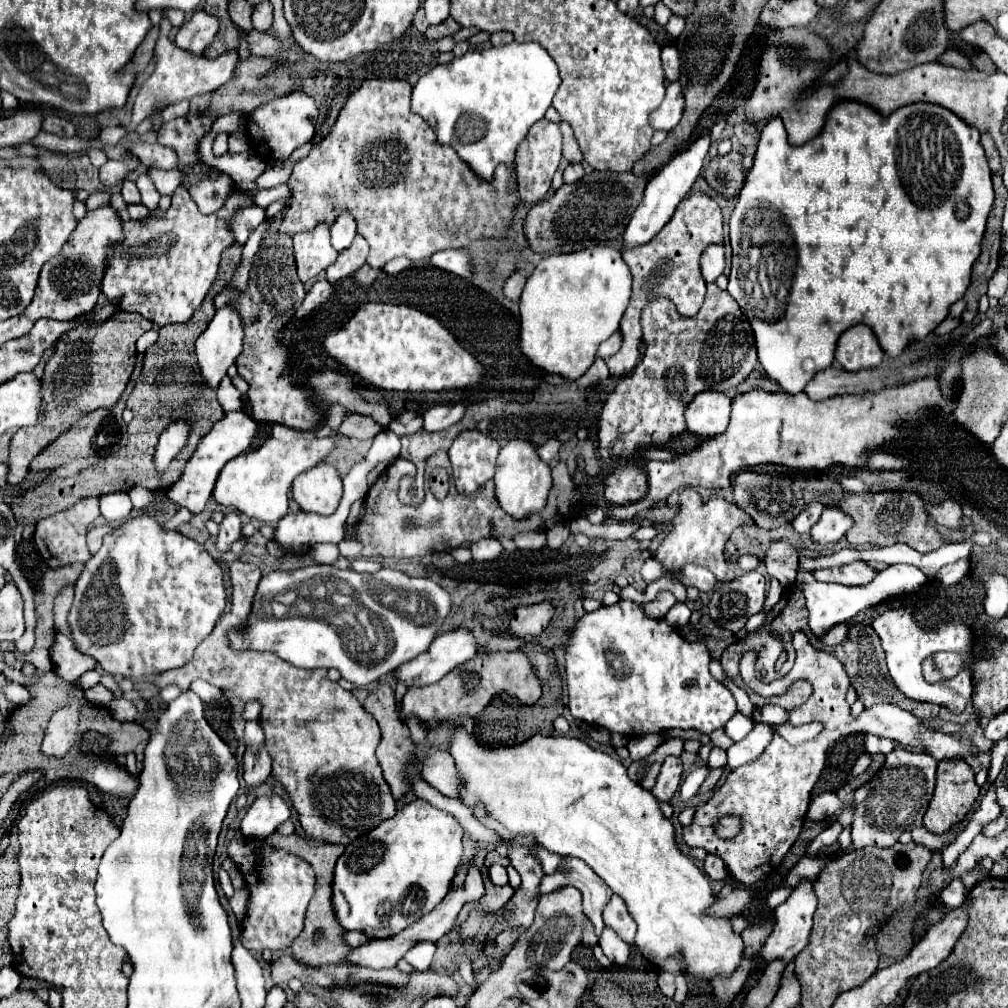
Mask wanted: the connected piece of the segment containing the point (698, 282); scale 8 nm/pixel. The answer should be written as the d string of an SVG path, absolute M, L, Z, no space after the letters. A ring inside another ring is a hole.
M692 193L686 197L672 219L660 229L660 233L640 249L628 249L622 253L630 273L632 273L632 297L620 321L620 331L624 337L624 345L620 353L604 359L610 375L620 377L628 375L640 361L640 343L642 343L642 327L640 327L640 311L652 297L668 297L678 307L678 313L684 317L692 317L700 311L706 283L700 273L700 253L710 243L722 243L722 211L706 193Z

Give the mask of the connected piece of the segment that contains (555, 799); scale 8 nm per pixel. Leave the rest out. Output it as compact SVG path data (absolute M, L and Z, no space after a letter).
M464 729L454 731L450 755L456 759L456 767L464 779L460 799L466 807L474 809L478 803L484 803L490 817L506 825L512 835L532 833L544 849L584 859L612 893L624 899L628 913L638 925L636 947L648 961L662 963L670 957L680 957L682 971L688 975L686 981L702 983L712 983L716 975L728 979L740 967L746 955L744 945L740 945L740 933L732 929L728 919L708 915L708 909L716 901L708 875L698 869L694 859L682 855L676 845L674 827L664 819L656 797L636 785L618 759L590 747L582 739L566 735L534 735L514 747L486 747Z

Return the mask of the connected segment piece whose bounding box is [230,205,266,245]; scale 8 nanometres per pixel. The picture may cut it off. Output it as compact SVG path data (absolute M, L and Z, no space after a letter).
M248 205L248 207L240 207L234 215L232 215L232 235L234 239L244 245L244 241L248 239L248 233L252 233L252 229L256 229L256 225L260 225L260 221L264 221L264 211L258 205Z

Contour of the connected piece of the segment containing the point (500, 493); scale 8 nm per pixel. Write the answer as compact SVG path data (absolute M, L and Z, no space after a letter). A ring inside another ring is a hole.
M512 439L512 441L508 441L506 447L500 449L494 485L496 485L496 499L498 499L500 507L512 519L520 521L520 519L526 519L532 513L538 513L546 507L546 499L548 499L548 493L552 487L550 467L548 467L548 463L540 461L534 445L530 445L528 441Z

